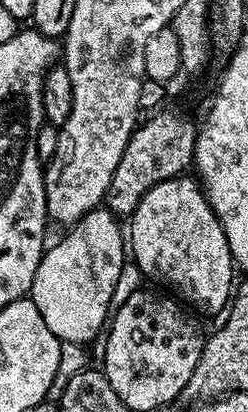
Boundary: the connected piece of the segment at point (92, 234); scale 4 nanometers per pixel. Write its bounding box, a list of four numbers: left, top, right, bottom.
[30,207,126,346]

